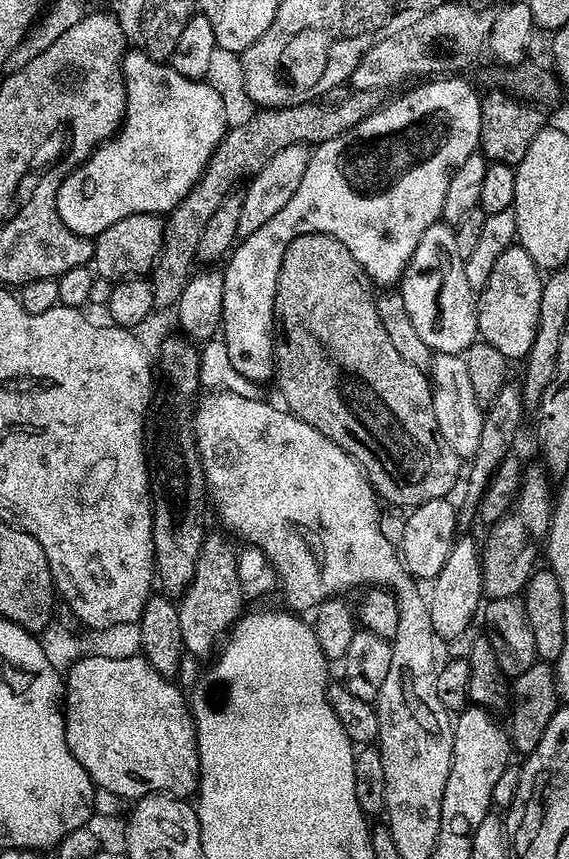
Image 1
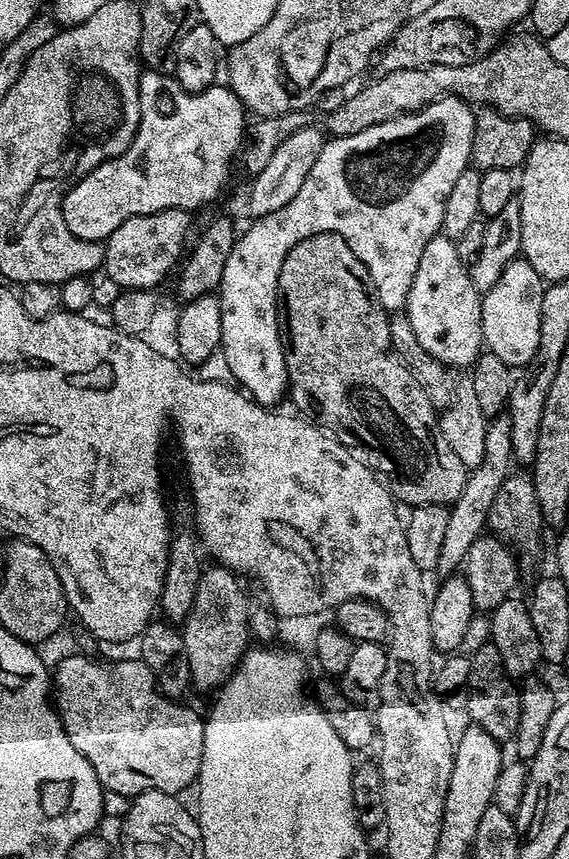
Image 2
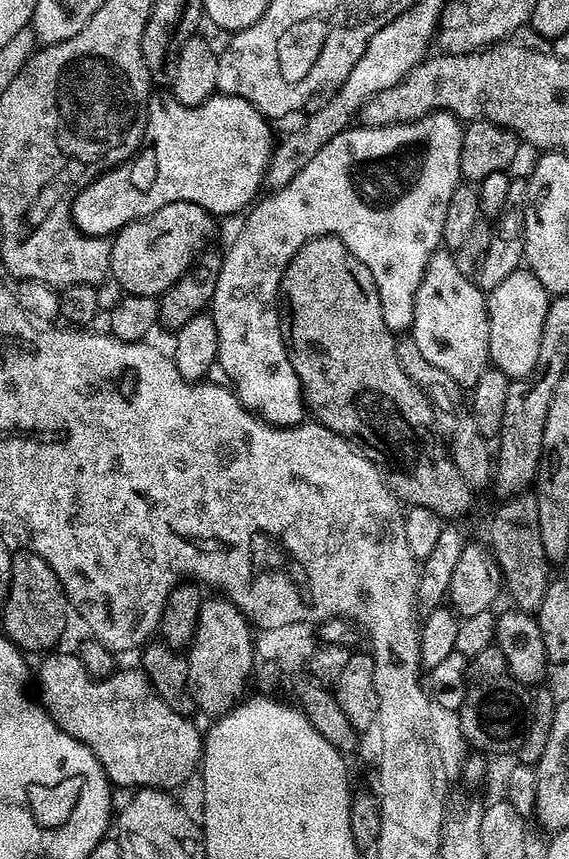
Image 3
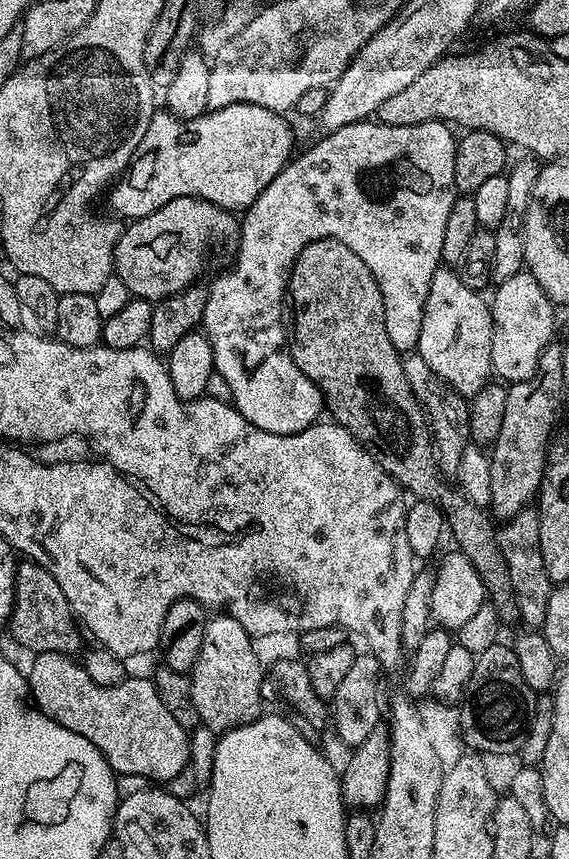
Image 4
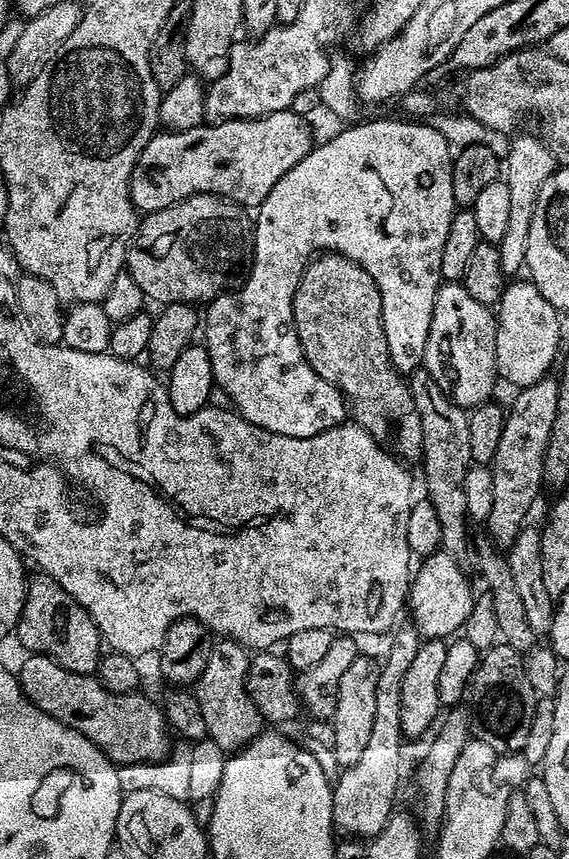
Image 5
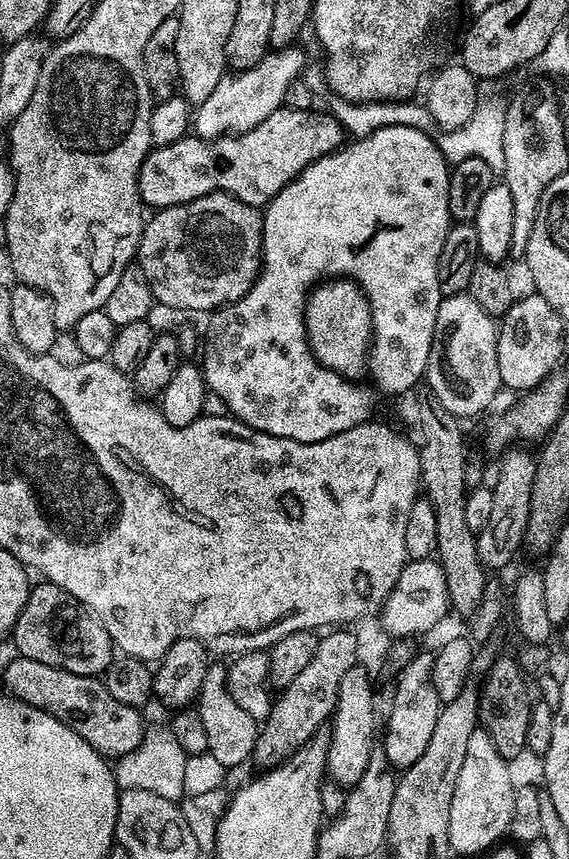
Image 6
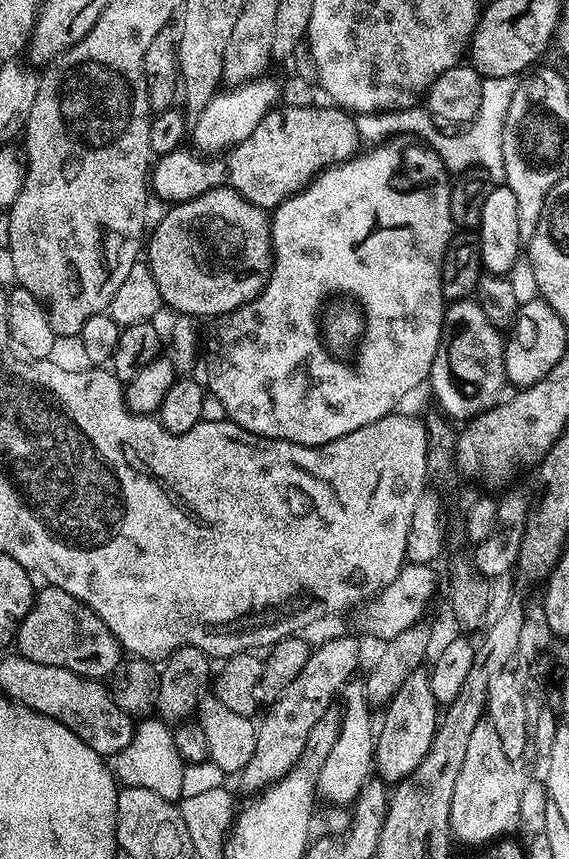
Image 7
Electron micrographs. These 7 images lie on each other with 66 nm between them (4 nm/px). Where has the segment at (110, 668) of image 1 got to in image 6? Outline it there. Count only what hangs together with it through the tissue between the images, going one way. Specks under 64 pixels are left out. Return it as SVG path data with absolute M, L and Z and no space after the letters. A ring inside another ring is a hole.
M22 655L15 659L4 668L3 687L8 693L70 726L78 738L86 738L101 756L119 758L130 754L143 742L146 724L140 717L141 709L118 702L118 698L106 690L103 679L70 674L70 670L58 670L58 666L46 666L46 662L34 662L34 658Z

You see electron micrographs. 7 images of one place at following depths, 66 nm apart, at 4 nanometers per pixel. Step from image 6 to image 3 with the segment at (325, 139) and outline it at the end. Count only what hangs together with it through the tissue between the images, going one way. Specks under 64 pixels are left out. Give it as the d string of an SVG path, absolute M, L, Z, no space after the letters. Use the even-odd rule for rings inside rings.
M213 94L195 108L188 108L176 96L156 95L149 95L144 141L132 159L97 176L74 198L72 221L82 234L111 237L130 222L152 216L162 206L170 206L170 202L194 202L216 218L232 216L235 212L243 213L261 195L274 147L269 117L237 96Z

